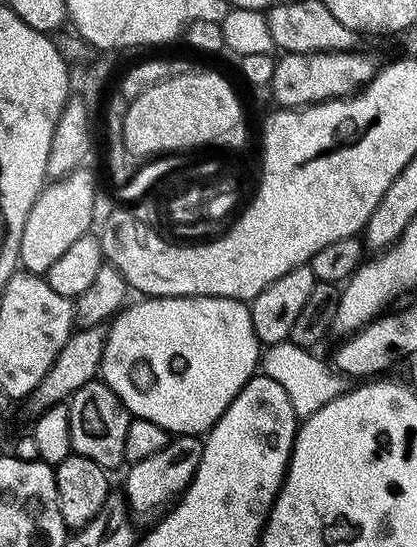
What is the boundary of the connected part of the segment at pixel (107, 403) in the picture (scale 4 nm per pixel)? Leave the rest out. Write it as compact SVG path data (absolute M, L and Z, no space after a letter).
M94 381L83 385L75 394L70 395L67 406L72 454L87 457L95 461L95 465L106 469L122 466L125 463L127 425L131 416L117 399L117 394L109 390L104 383Z

